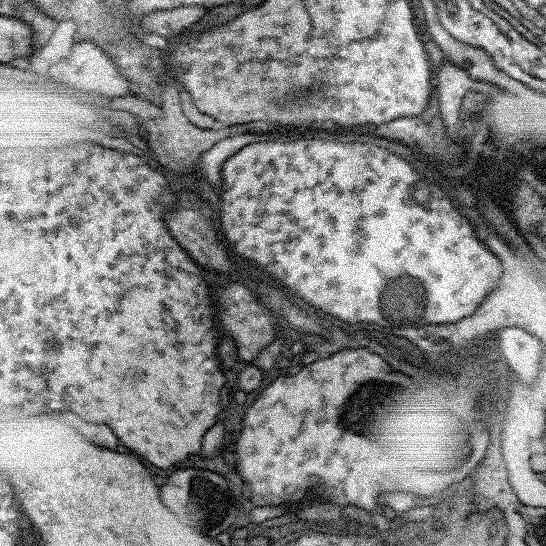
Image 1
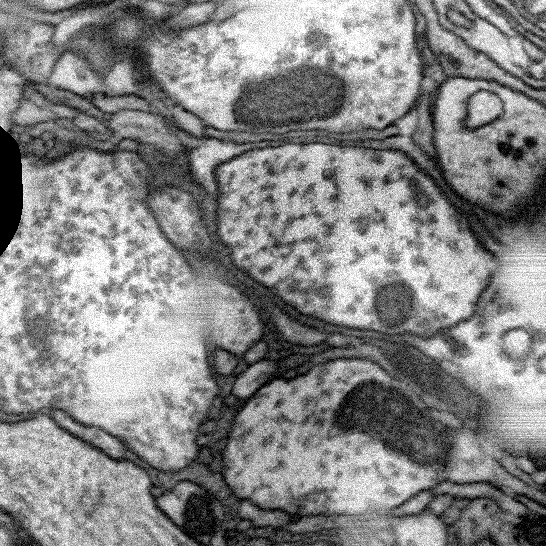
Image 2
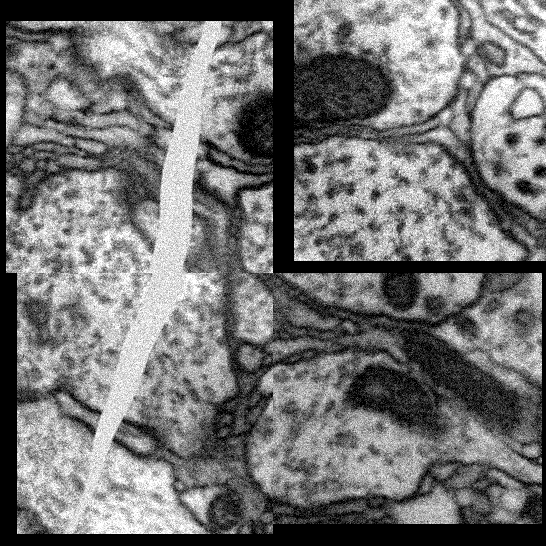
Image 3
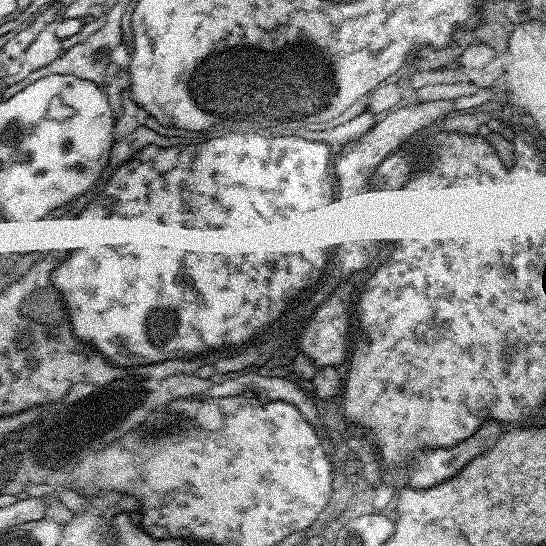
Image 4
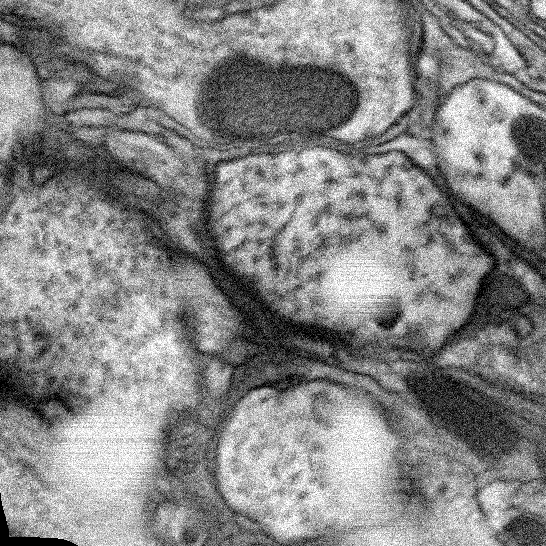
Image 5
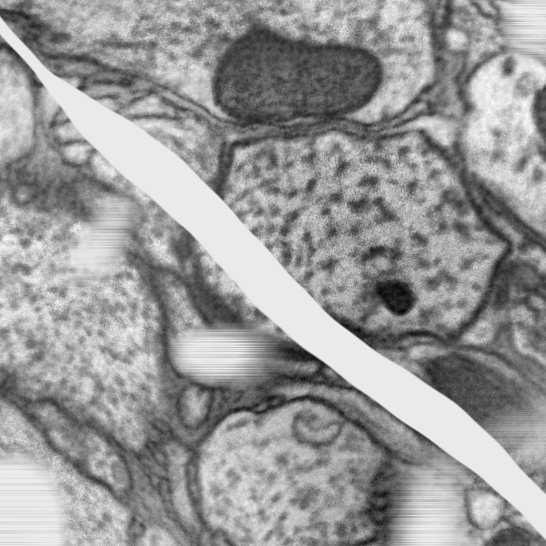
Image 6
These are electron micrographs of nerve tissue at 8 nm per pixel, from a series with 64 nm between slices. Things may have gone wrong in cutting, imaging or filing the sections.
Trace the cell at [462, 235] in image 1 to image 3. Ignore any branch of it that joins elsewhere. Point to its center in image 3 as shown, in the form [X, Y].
[399, 233]

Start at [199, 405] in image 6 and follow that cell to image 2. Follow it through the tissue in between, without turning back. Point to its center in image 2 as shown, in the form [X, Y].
[224, 363]

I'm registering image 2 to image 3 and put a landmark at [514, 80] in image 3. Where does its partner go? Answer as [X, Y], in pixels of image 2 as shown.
[469, 86]

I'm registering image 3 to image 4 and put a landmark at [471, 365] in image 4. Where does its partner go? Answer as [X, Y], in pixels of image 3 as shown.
[75, 329]

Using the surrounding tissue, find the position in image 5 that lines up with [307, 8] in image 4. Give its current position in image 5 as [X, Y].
[237, 29]

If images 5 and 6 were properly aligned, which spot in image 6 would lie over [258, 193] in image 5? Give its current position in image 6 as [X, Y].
[271, 178]

